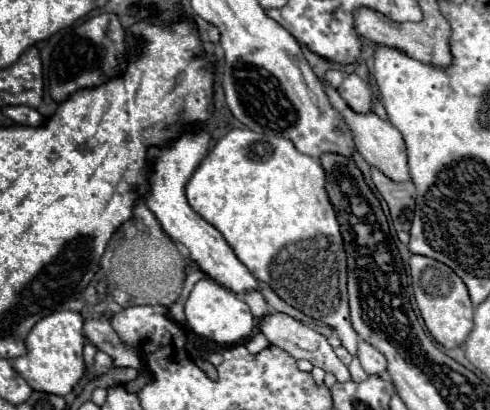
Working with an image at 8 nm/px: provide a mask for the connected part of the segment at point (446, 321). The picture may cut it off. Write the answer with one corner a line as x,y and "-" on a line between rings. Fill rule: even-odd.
411,255
409,269
411,269
417,307
421,311
421,317
423,317
427,329
437,339
437,343
441,343
447,349
453,349
453,347
465,343
467,335
473,329
473,305
471,305
465,283
447,265
435,261
435,259
429,259
429,257

